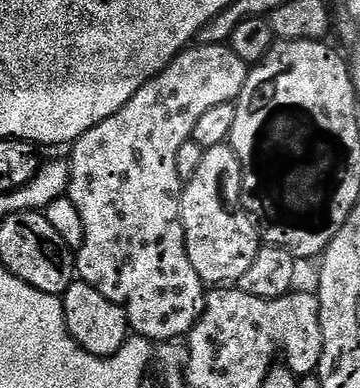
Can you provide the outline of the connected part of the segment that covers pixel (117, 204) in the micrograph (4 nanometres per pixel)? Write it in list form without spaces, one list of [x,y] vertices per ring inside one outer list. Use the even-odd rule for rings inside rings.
[[[190,45],[182,50],[165,69],[160,70],[151,81],[143,84],[143,88],[139,88],[139,92],[135,92],[135,96],[131,96],[131,100],[127,100],[127,104],[123,104],[123,108],[119,108],[119,112],[107,116],[107,120],[103,120],[95,128],[83,132],[83,136],[79,136],[77,141],[72,143],[70,150],[73,151],[67,154],[69,164],[69,189],[67,196],[71,200],[71,204],[79,212],[83,222],[83,232],[85,233],[80,246],[76,247],[75,250],[76,277],[82,282],[91,284],[91,288],[95,288],[95,292],[103,292],[103,296],[107,296],[107,300],[111,300],[111,304],[119,304],[119,308],[123,308],[123,312],[127,316],[130,331],[136,337],[148,338],[154,344],[169,342],[172,338],[184,339],[191,327],[193,327],[193,323],[197,321],[197,316],[201,313],[201,307],[204,305],[207,293],[206,283],[201,281],[199,272],[195,272],[195,268],[191,268],[191,260],[187,256],[185,248],[185,237],[181,227],[183,179],[179,176],[179,172],[175,172],[175,152],[179,152],[179,147],[184,142],[192,139],[195,120],[199,120],[199,116],[203,116],[203,112],[207,112],[207,108],[215,108],[215,104],[236,103],[237,97],[243,92],[243,84],[247,80],[249,72],[250,67],[247,63],[239,60],[239,56],[228,45]]]

